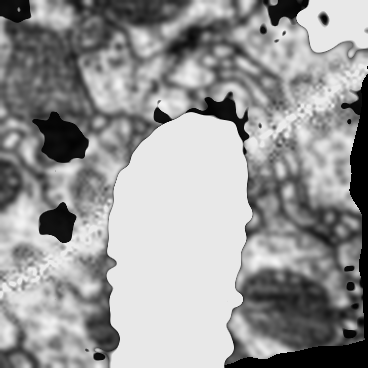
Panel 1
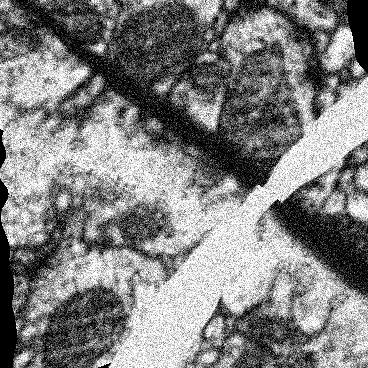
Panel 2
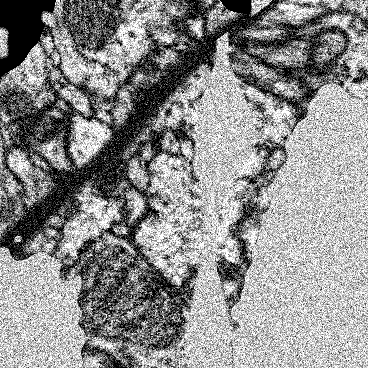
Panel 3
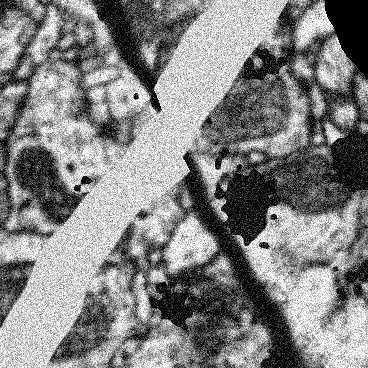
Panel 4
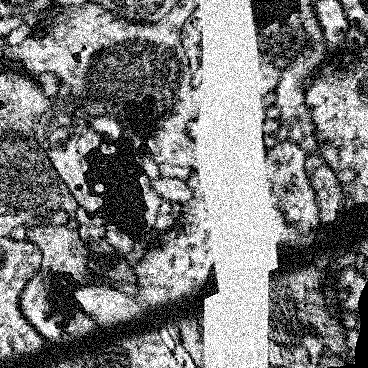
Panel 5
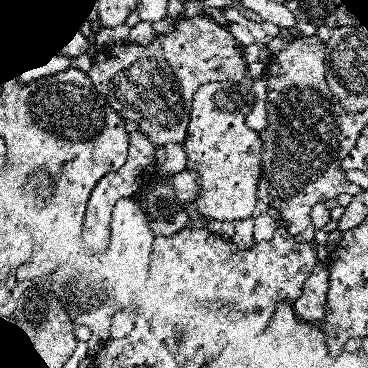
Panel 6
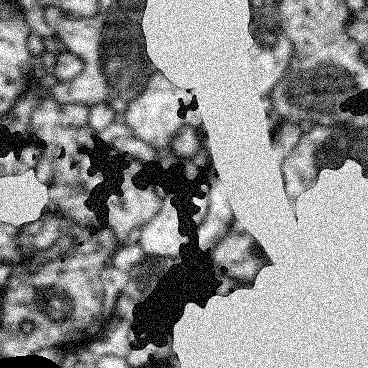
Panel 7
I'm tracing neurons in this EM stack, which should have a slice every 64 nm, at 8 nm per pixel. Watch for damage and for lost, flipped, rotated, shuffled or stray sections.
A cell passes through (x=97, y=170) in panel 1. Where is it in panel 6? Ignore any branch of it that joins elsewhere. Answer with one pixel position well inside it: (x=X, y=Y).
(x=136, y=172)

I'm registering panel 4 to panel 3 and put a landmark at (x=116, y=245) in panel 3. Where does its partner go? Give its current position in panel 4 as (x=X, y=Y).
(x=203, y=137)

